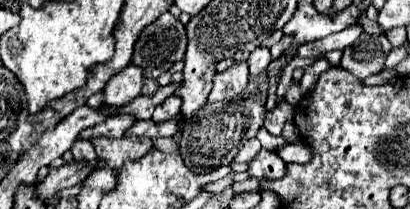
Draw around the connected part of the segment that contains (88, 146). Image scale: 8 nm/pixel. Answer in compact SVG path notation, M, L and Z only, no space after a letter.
M74 141L74 145L72 145L70 151L72 151L74 159L82 161L82 163L94 163L98 159L90 141Z

